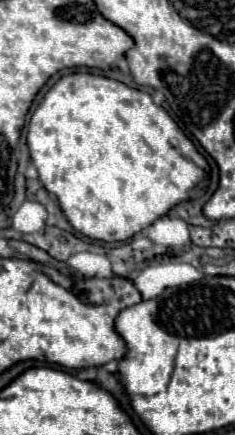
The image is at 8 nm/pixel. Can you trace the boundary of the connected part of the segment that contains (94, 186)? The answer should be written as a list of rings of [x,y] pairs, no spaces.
[[[89,72],[63,76],[33,112],[27,144],[43,186],[57,196],[71,226],[93,240],[131,240],[141,228],[149,228],[153,220],[167,216],[173,206],[205,194],[209,164],[173,118],[147,92],[105,76]]]

